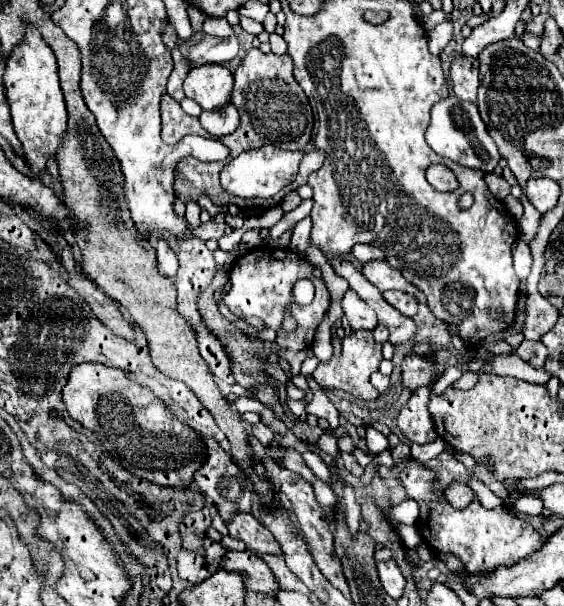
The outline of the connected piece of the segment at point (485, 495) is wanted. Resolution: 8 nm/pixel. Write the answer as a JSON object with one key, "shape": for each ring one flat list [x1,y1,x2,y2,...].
{"shape":[[470,475,470,483,468,483,476,493,478,493,478,501,486,507,486,509,494,509,494,507,500,507,500,505,504,505,504,499,500,497,496,497,490,489,486,489,484,487,484,483,480,483,478,479,476,479,476,475]]}

